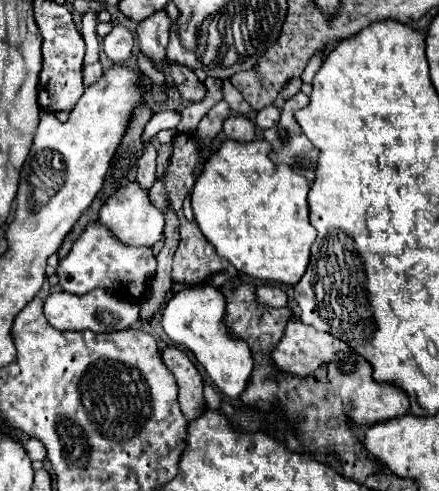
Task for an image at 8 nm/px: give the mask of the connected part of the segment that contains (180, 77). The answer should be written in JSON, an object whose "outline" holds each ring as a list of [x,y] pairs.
{"outline":[[[173,64],[173,66],[169,66],[169,72],[171,72],[171,78],[173,78],[173,82],[175,82],[175,86],[177,86],[183,100],[201,102],[207,96],[205,84],[187,66]]]}

